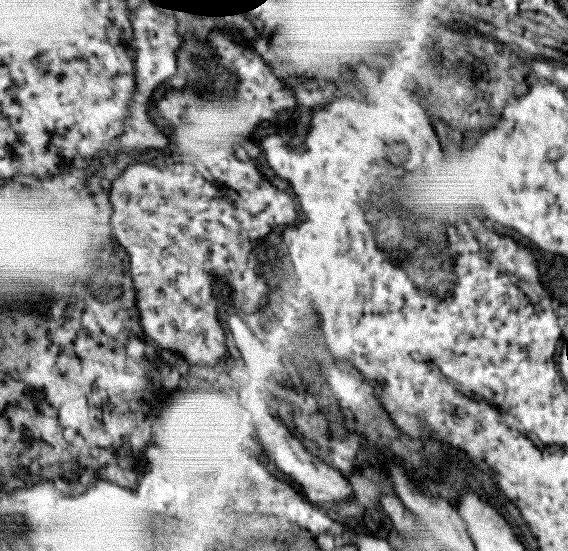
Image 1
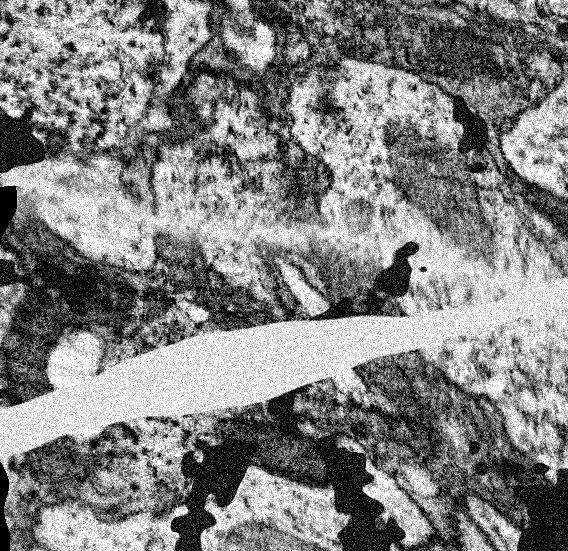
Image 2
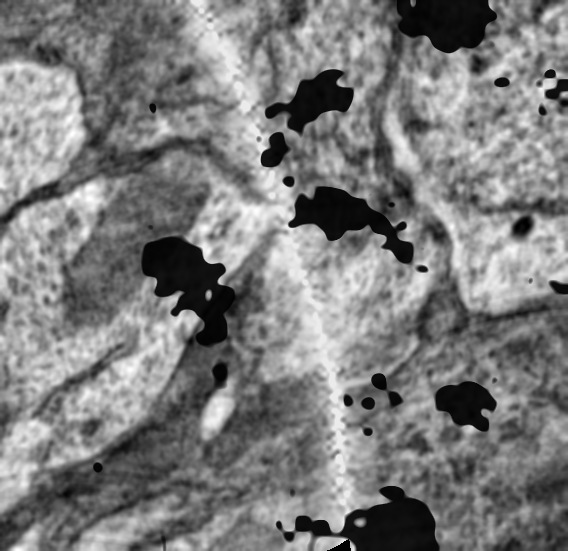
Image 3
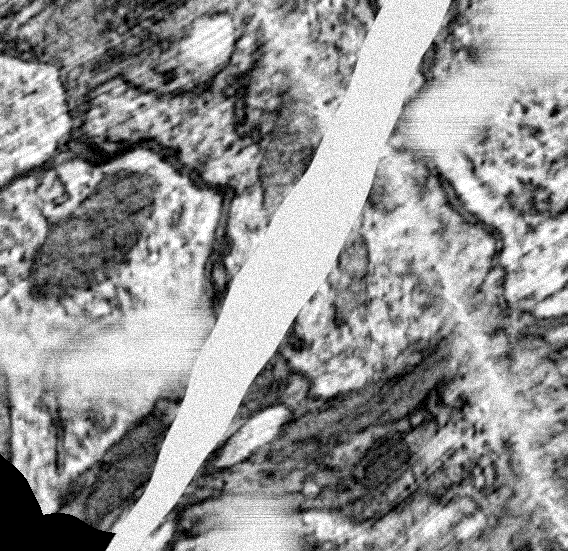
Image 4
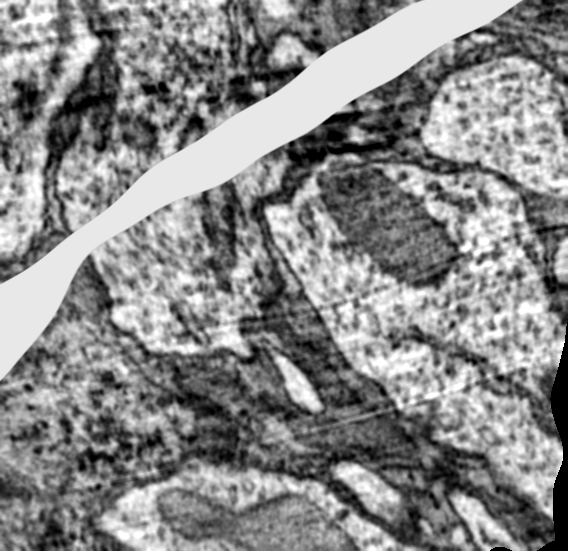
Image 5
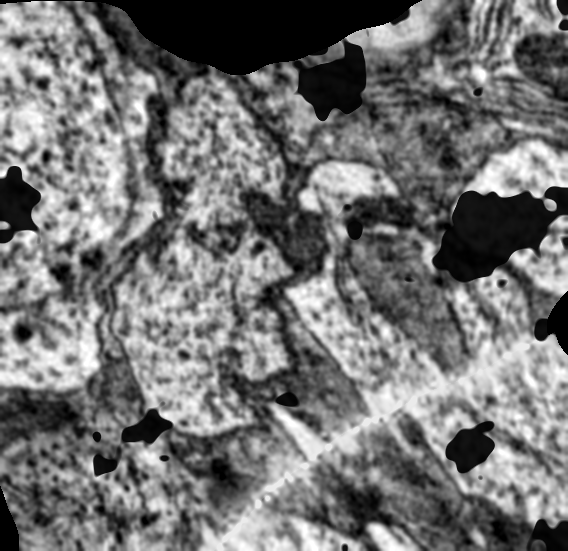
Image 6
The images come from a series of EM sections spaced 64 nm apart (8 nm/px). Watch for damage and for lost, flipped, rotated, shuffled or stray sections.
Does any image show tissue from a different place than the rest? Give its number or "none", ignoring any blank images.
none

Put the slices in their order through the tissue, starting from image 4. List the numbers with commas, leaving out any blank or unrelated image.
4, 3, 5, 6, 1, 2

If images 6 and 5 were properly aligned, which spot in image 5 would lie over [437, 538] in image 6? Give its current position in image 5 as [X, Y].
[376, 455]

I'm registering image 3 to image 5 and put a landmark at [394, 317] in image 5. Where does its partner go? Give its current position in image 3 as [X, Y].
[130, 333]

